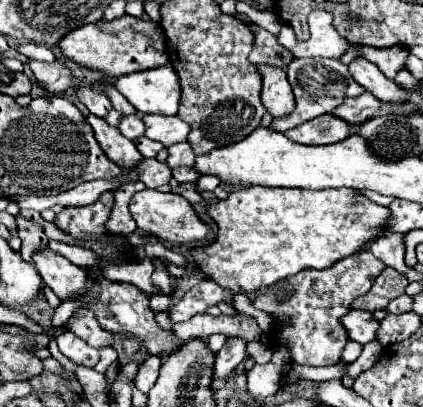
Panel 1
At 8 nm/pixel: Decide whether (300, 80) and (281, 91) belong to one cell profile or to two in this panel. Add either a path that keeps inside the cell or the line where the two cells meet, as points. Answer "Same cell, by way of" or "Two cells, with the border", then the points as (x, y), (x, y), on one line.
Two cells, with the border (274, 119), (287, 117), (289, 116), (289, 114), (292, 114), (292, 111), (295, 111), (296, 108), (293, 89), (291, 83), (288, 81), (286, 69)

